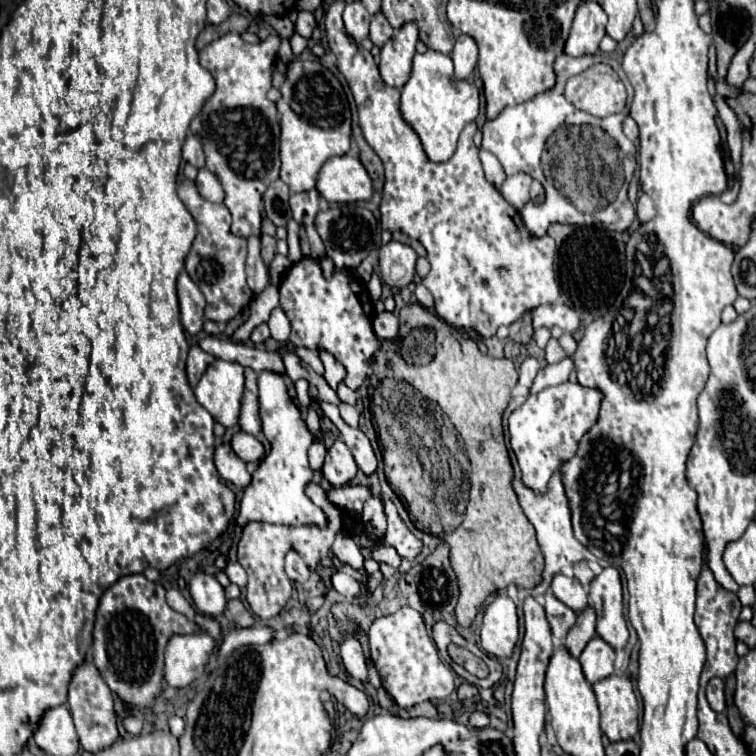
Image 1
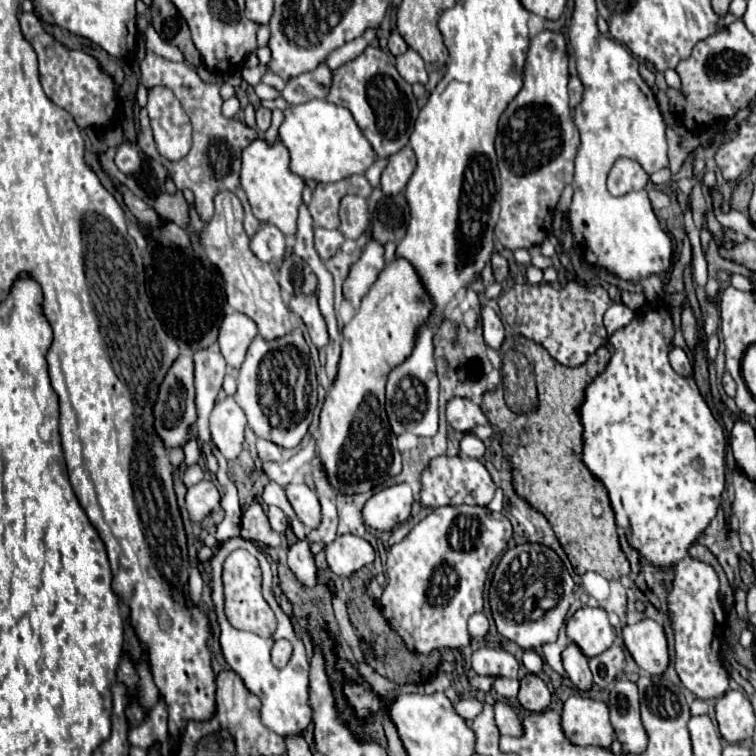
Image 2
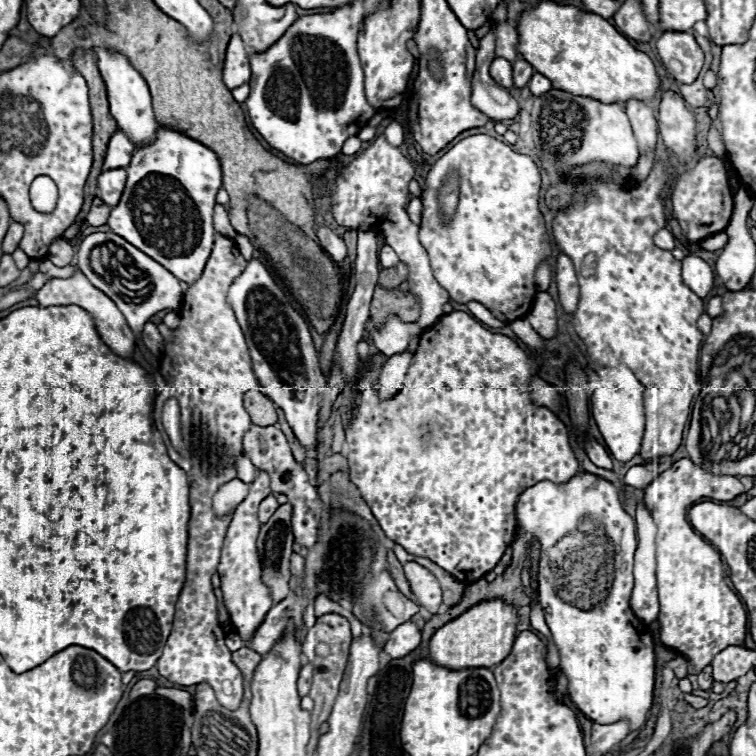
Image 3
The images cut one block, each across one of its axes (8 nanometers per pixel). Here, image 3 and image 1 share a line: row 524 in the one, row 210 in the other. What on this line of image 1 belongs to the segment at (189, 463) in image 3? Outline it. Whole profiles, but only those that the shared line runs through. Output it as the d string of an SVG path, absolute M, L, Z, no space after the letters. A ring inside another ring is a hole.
M184 178L178 184L178 196L188 206L190 214L194 216L196 226L198 226L196 242L186 258L186 272L190 274L190 278L200 286L202 294L206 296L206 302L208 302L206 318L214 320L214 322L228 322L236 314L240 314L242 308L248 304L248 300L252 298L252 290L248 294L246 272L244 272L246 240L240 236L234 236L230 232L232 218L230 218L228 208L222 204L210 204L208 200L204 200L198 194L196 184L192 180Z

